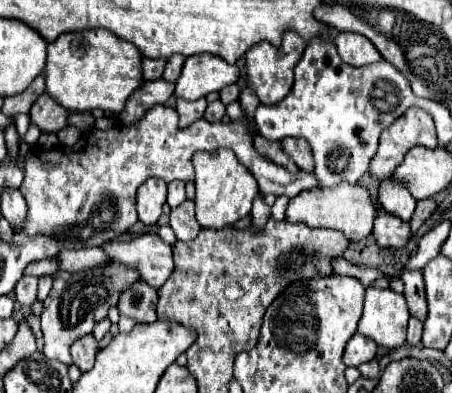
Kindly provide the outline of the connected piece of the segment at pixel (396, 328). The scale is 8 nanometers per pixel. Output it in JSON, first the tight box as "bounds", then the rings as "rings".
{"bounds":[357,288,409,350],"rings":[[[367,288],[365,310],[357,330],[359,334],[363,334],[365,338],[373,338],[373,342],[377,342],[387,350],[397,350],[407,344],[407,322],[409,322],[409,308],[403,294],[395,294],[393,290]]]}

